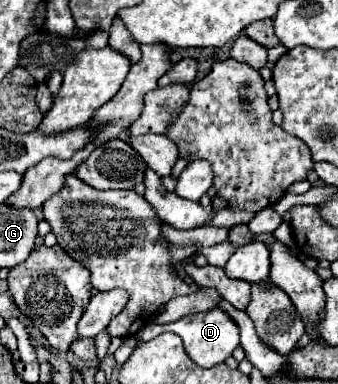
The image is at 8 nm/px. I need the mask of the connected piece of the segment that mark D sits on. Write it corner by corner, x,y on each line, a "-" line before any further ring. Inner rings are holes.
213,308
209,312
199,312
197,316
183,316
181,320
169,322
169,324
153,324
153,322
149,322
139,332
139,338
145,342
145,340
151,340
153,336
159,336
163,332
173,332
173,334
181,336
189,358
195,364
199,364
201,368
213,368
213,366
225,362
233,354
233,350
239,346
239,328
233,322
233,318
227,316
227,312
223,312
221,308

